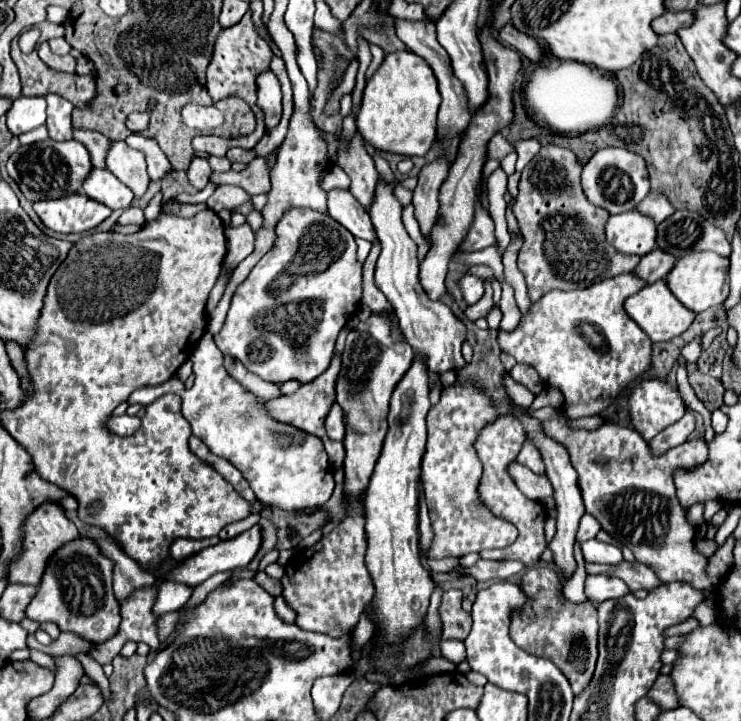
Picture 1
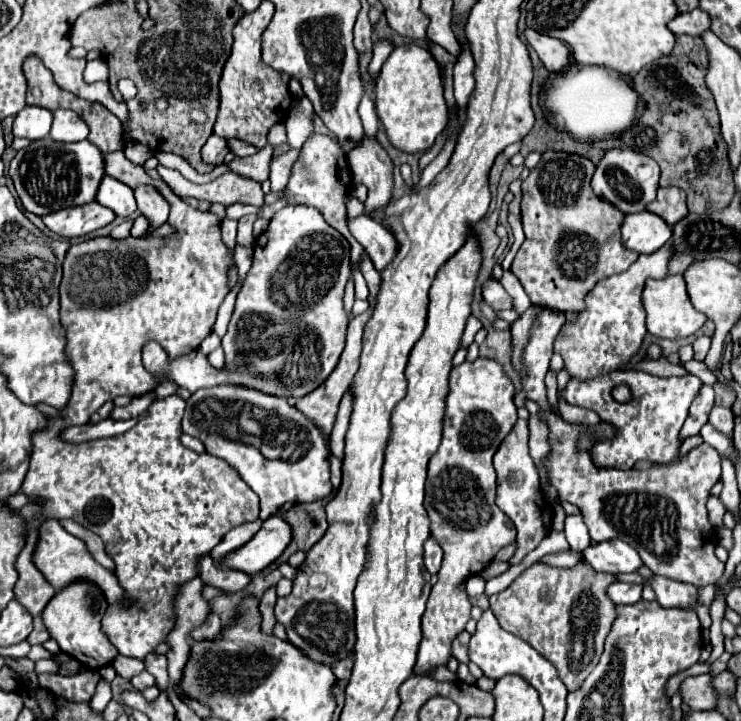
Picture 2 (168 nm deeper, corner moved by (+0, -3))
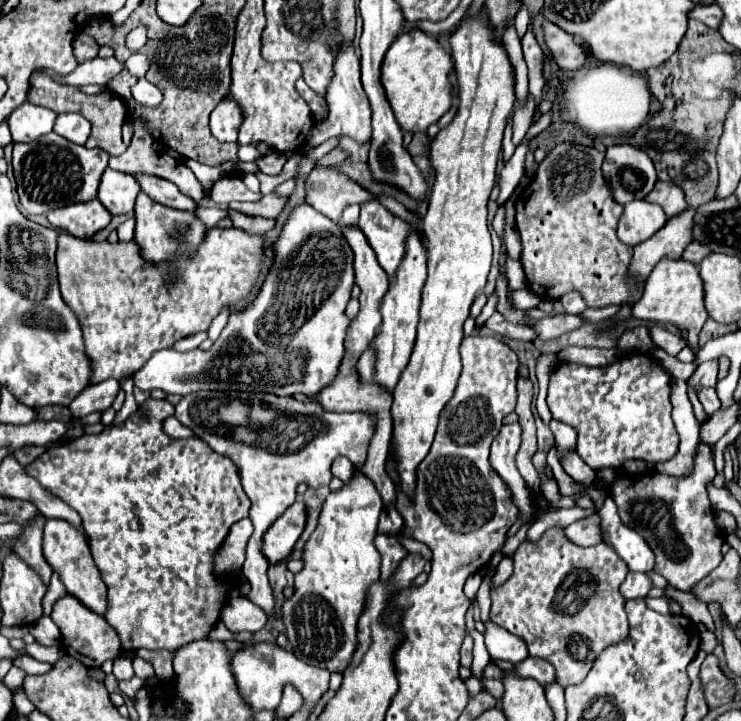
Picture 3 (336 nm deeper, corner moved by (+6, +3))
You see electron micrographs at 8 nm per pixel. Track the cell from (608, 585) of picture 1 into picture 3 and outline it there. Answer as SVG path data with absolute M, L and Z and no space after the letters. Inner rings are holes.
M629 572L629 576L623 580L619 590L621 590L623 598L631 600L631 598L645 598L649 588L651 588L651 580L647 578L647 574Z

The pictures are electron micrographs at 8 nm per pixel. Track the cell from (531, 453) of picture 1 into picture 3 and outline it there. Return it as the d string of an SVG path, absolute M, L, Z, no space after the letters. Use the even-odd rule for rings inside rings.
M699 444L693 460L693 470L687 476L669 476L663 472L651 472L645 476L615 478L609 484L619 516L627 528L639 532L655 554L655 572L661 574L671 586L687 592L693 584L713 572L721 556L721 544L725 534L715 524L713 508L707 496L707 486L715 478L713 452L709 444Z

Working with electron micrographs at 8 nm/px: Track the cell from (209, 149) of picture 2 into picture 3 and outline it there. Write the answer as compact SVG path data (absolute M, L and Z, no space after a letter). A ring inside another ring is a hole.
M221 100L211 112L209 128L217 142L237 142L237 128L241 124L241 110L233 100Z

